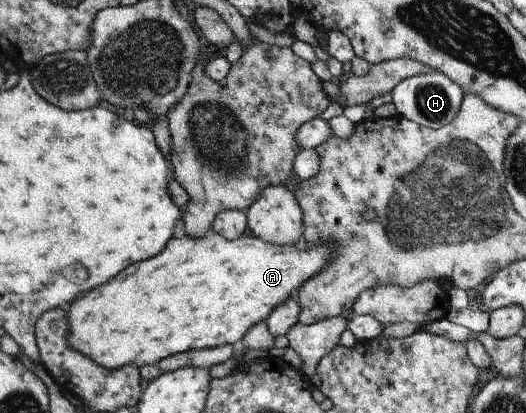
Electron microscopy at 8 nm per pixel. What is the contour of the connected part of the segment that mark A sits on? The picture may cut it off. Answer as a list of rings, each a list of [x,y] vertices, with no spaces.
[[[211,228],[204,237],[200,239],[192,239],[192,237],[184,236],[182,239],[176,239],[173,237],[169,241],[170,247],[166,247],[162,251],[162,255],[156,255],[154,259],[146,259],[142,263],[134,263],[134,267],[128,267],[126,271],[122,271],[122,275],[114,277],[110,283],[102,285],[102,287],[96,287],[94,291],[90,291],[88,295],[84,295],[80,301],[74,300],[70,305],[66,307],[66,319],[68,319],[68,343],[72,349],[80,351],[82,355],[90,357],[94,363],[104,367],[104,369],[110,369],[110,371],[116,371],[116,369],[122,369],[126,367],[126,363],[134,363],[136,367],[144,365],[154,365],[170,357],[172,355],[181,354],[182,352],[196,351],[202,349],[213,349],[221,347],[222,345],[240,344],[244,333],[254,325],[254,323],[260,323],[265,321],[268,315],[284,301],[288,301],[291,296],[296,294],[296,291],[305,283],[318,275],[330,261],[332,257],[336,255],[336,243],[334,241],[324,241],[324,243],[318,243],[318,247],[305,247],[305,243],[300,245],[274,245],[272,243],[266,243],[254,235],[242,235],[242,237],[228,240],[222,235],[216,233]]]

